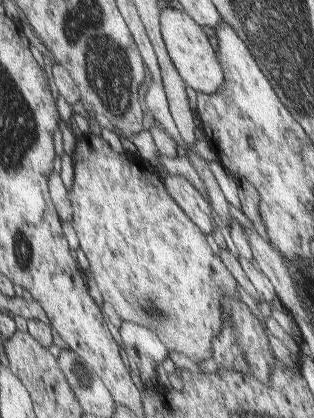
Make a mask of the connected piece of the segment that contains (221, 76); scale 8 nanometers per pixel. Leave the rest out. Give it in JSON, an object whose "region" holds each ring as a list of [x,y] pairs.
{"region":[[[168,6],[161,11],[161,28],[171,60],[185,80],[186,86],[190,86],[197,93],[219,92],[226,82],[224,65],[202,26],[197,24],[197,21],[193,20],[193,17],[189,16],[184,9],[177,10]]]}

